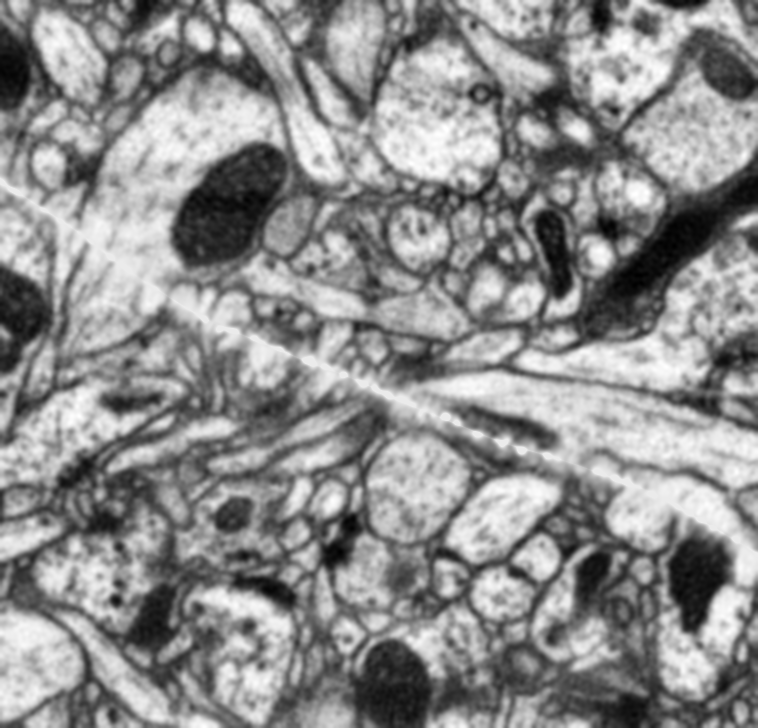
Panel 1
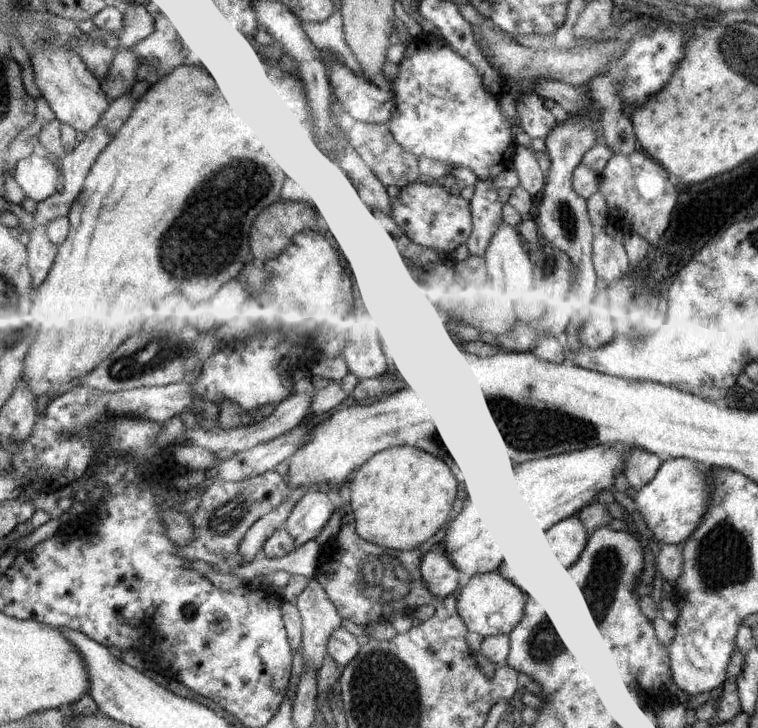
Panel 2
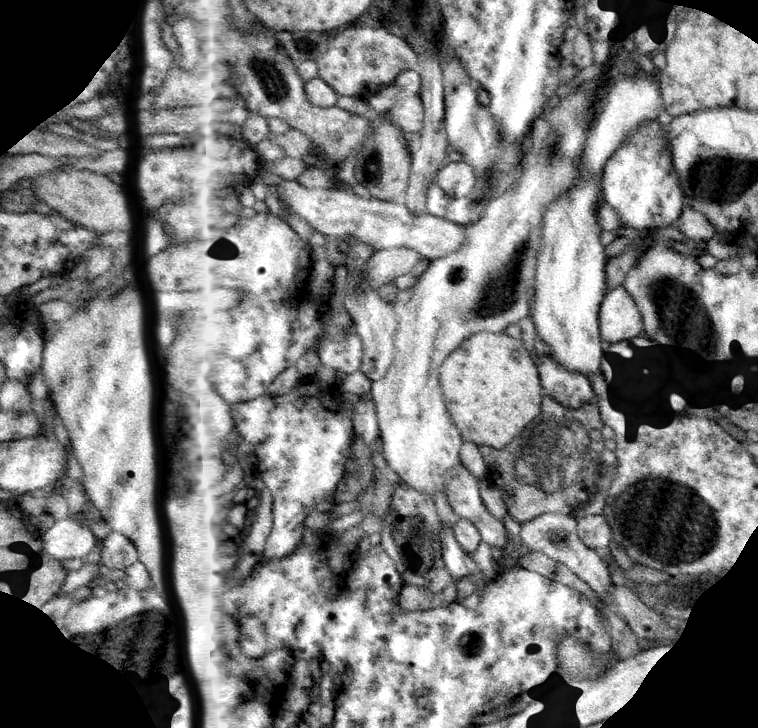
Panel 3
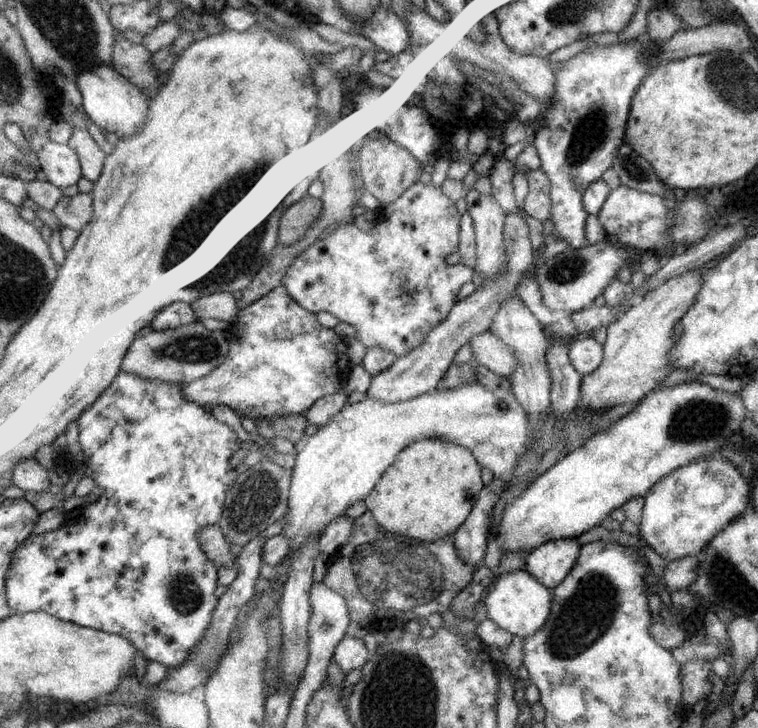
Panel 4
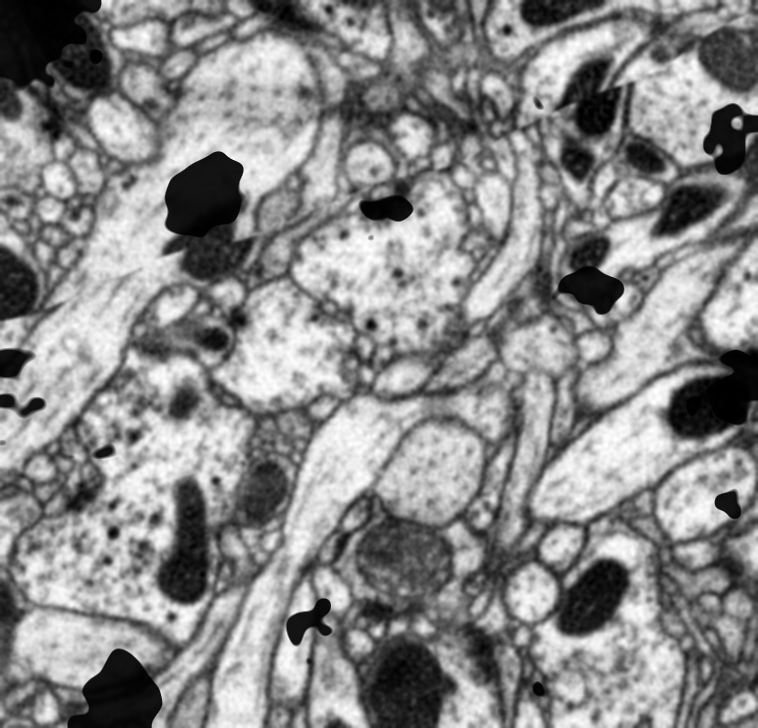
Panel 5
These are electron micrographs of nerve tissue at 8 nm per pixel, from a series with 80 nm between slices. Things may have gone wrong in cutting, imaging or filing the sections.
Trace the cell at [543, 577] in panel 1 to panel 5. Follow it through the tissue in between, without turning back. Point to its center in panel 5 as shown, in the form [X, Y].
[561, 548]

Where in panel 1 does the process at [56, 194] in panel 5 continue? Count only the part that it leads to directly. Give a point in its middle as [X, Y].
[50, 165]

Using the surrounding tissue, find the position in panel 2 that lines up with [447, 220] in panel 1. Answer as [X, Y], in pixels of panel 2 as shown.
[465, 208]

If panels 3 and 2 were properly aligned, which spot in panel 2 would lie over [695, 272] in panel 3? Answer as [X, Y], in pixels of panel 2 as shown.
[639, 587]

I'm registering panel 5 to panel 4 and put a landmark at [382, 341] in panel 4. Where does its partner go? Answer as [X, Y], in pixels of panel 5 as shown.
[387, 329]

